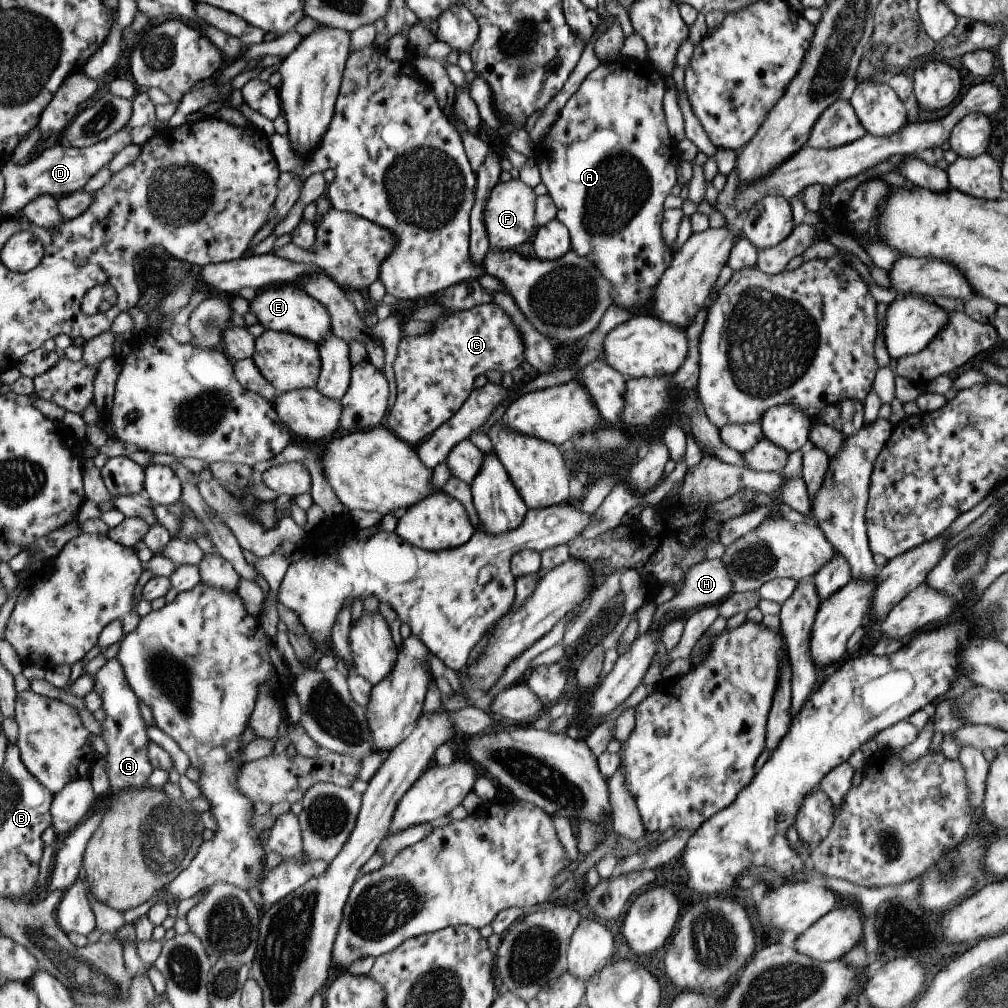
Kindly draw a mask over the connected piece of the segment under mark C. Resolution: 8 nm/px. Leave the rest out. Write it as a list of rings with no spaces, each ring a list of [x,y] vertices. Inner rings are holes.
[[[493,302],[440,317],[428,334],[402,337],[398,343],[396,360],[389,366],[389,372],[395,375],[396,401],[385,416],[385,425],[416,448],[460,410],[480,374],[490,370],[508,374],[524,360],[520,330],[512,326],[510,316]]]

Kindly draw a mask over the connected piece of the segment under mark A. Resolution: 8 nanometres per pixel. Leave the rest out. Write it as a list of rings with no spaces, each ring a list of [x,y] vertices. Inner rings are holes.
[[[617,57],[600,63],[566,102],[545,137],[535,144],[533,153],[541,182],[556,205],[555,218],[569,230],[571,249],[594,262],[598,272],[612,286],[613,304],[622,308],[647,308],[673,257],[671,247],[666,246],[662,238],[660,224],[665,211],[664,200],[677,184],[677,163],[681,157],[664,114],[662,100],[666,89],[664,74],[653,68],[649,59],[639,62]]]

